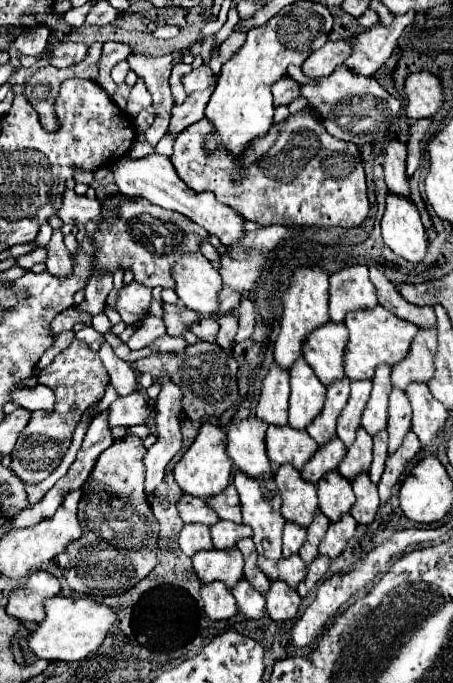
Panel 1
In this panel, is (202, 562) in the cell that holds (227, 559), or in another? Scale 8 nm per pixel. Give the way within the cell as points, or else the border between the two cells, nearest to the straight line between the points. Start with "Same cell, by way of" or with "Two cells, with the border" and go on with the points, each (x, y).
Same cell, by way of (212, 557)

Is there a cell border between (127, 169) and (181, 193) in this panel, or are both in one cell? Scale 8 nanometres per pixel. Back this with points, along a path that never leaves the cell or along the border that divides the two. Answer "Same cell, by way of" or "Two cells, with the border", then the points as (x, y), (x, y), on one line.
Same cell, by way of (154, 178)

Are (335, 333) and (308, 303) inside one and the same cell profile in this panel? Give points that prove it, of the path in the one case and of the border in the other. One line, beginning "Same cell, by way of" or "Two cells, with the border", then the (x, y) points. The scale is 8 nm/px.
Two cells, with the border (303, 359), (307, 336), (313, 330), (325, 326), (330, 321)

